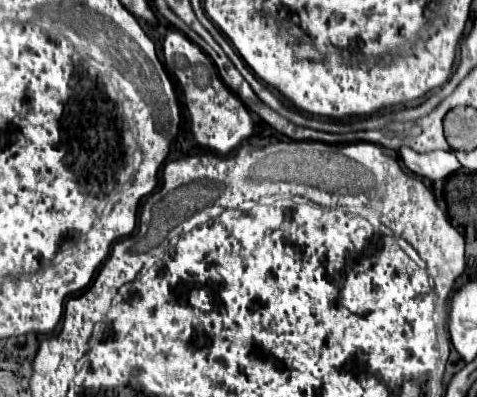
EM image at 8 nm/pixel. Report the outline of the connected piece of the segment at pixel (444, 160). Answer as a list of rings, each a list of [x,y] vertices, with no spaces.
[[[401,146],[401,158],[405,162],[405,166],[425,178],[437,180],[437,178],[447,178],[449,174],[457,172],[461,168],[459,160],[455,158],[453,152],[445,152],[445,150],[433,150],[433,152],[425,152],[419,154],[415,150],[411,150],[409,146]]]

